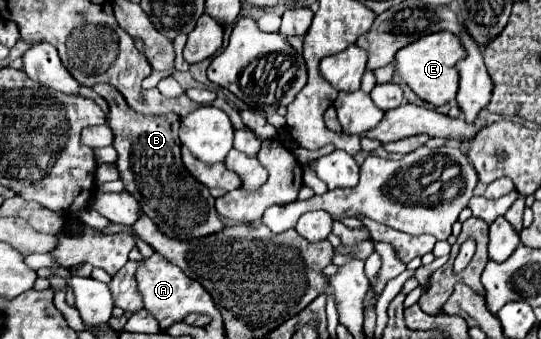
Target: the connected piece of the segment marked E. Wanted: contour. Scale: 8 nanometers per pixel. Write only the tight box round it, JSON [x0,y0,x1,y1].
[395,32,465,106]

